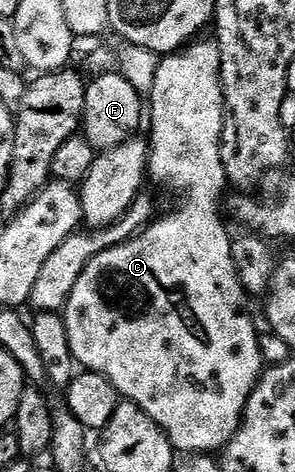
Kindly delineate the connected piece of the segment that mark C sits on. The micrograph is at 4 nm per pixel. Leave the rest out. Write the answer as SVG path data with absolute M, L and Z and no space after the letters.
M195 39L186 46L185 49L179 49L177 53L167 53L161 58L156 67L156 75L154 76L154 82L150 88L148 94L148 129L150 125L150 137L148 136L148 177L152 182L155 181L158 185L163 185L166 189L175 189L176 192L182 193L182 202L179 203L178 209L171 211L167 217L159 216L157 219L150 222L145 229L142 230L138 236L133 237L131 241L126 241L123 245L117 245L112 247L108 251L100 251L100 255L96 255L96 259L92 259L92 263L88 263L88 267L84 267L84 275L80 275L80 279L76 283L76 287L72 287L72 295L68 299L64 310L64 316L66 318L66 326L68 327L68 343L72 347L72 355L74 356L75 362L83 370L99 373L104 375L106 378L117 387L119 394L127 401L134 401L145 411L152 420L158 424L166 433L166 438L172 442L175 450L182 455L214 455L219 451L225 449L226 445L236 435L236 431L242 426L242 412L246 409L248 399L252 395L252 391L258 385L258 378L262 376L264 372L264 362L262 359L262 352L258 346L260 340L260 333L254 330L254 325L250 322L250 317L246 314L246 300L248 300L248 294L245 289L242 288L240 279L238 278L238 272L236 271L236 263L232 259L232 247L234 242L232 240L232 233L226 230L226 225L221 221L222 213L224 217L224 197L222 201L222 192L228 189L228 182L226 180L226 172L224 171L224 163L222 162L222 121L226 117L226 104L224 103L224 95L222 94L222 72L220 71L220 47L218 46L217 40L210 39L210 41L202 41L203 39Z

